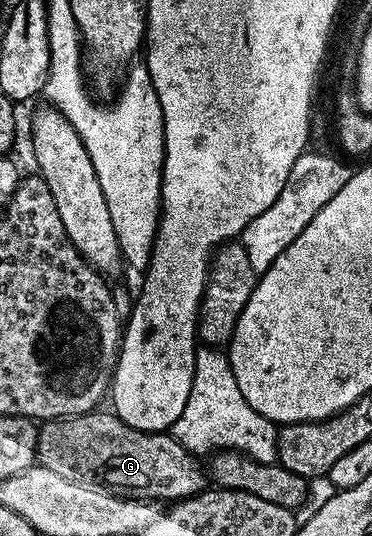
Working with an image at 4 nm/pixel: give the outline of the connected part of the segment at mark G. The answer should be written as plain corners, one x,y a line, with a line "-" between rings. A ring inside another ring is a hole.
96,410
84,416
68,416
62,420
46,421
39,428
37,463
45,466
45,470
53,470
61,474
61,478
69,478
78,484
90,484
113,492
117,496
126,496
129,500
145,500
148,502
178,502
189,496
197,496
209,484
209,476
198,464
196,453
185,450
167,432
142,432
119,419
114,411

